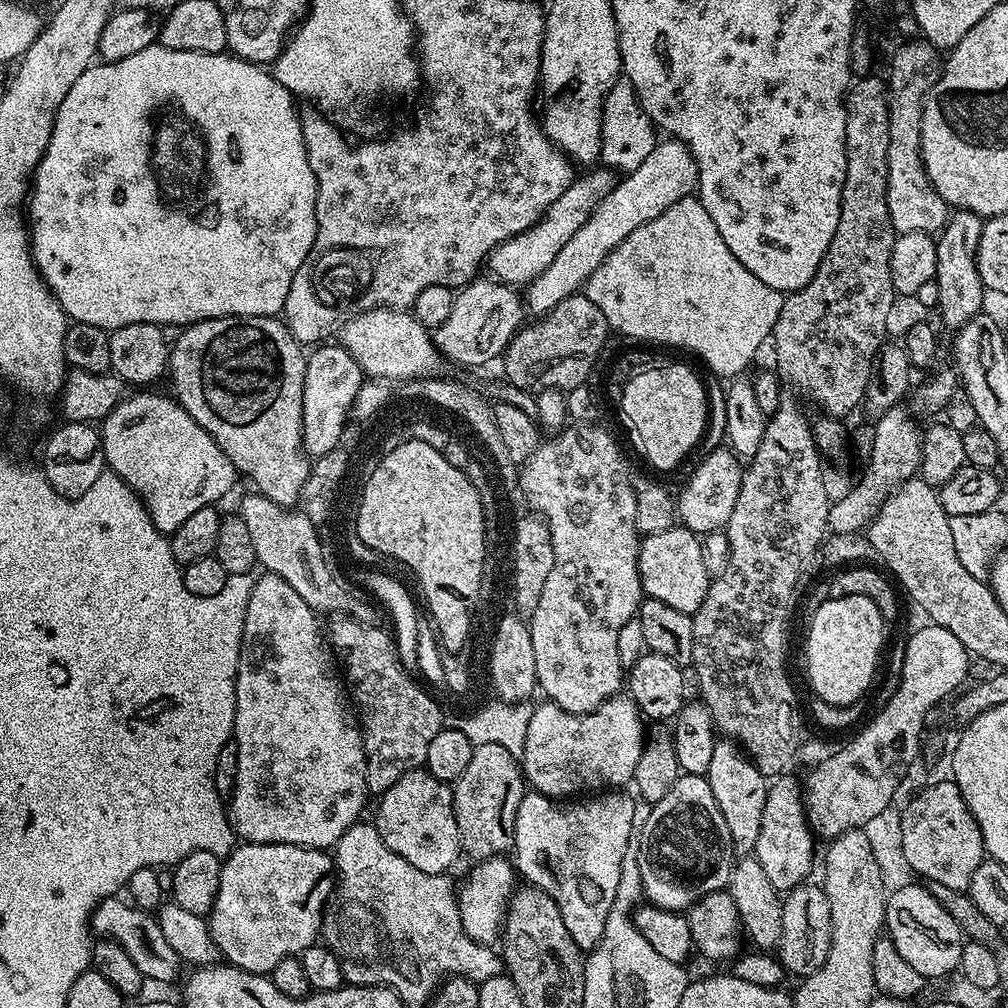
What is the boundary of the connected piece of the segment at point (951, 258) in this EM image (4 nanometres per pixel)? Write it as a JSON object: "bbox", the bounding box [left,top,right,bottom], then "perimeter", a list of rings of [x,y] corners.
{"bbox":[935,210,986,330],"perimeter":[[[956,210],[949,215],[948,221],[935,237],[936,253],[936,278],[939,289],[938,314],[940,320],[949,330],[962,327],[976,316],[981,315],[986,297],[986,289],[982,278],[978,274],[978,242],[982,238],[984,220],[978,214]]]}

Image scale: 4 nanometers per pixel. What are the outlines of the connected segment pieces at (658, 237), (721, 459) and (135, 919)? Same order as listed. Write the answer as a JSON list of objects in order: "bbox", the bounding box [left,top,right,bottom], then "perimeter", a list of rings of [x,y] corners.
[{"bbox":[582,195,785,378],"perimeter":[[[695,195],[686,196],[678,202],[674,202],[664,213],[634,230],[590,274],[584,283],[582,292],[583,295],[590,298],[590,302],[594,302],[594,306],[598,306],[598,310],[602,310],[609,329],[616,331],[617,328],[622,335],[633,336],[636,339],[633,341],[636,342],[651,342],[653,345],[673,344],[676,348],[685,348],[686,351],[693,352],[698,359],[704,360],[705,366],[710,371],[717,372],[720,376],[728,376],[727,378],[736,378],[747,373],[744,371],[751,366],[752,359],[760,352],[760,347],[766,344],[771,337],[774,322],[778,322],[778,314],[782,310],[785,297],[785,293],[774,290],[770,286],[766,286],[766,282],[754,278],[754,274],[750,274],[750,270],[746,270],[746,266],[742,266],[742,262],[738,262],[738,258],[734,258],[734,254],[730,254],[730,246],[726,246],[726,242],[722,242],[722,234],[718,234],[718,226],[714,226],[714,218],[710,218],[710,214],[706,214],[706,206],[702,206],[702,202]]]},{"bbox":[675,446,743,534],"perimeter":[[[721,446],[706,453],[704,461],[693,470],[692,477],[685,482],[680,496],[678,492],[675,497],[679,523],[697,534],[725,531],[730,522],[730,514],[734,514],[734,502],[738,502],[738,490],[742,486],[743,477],[741,457],[731,448]]]},{"bbox":[91,895,182,984],"perimeter":[[[119,895],[107,896],[97,904],[96,909],[92,911],[91,931],[97,937],[113,940],[118,946],[122,946],[122,950],[130,954],[130,962],[138,966],[145,981],[157,980],[160,984],[172,984],[176,979],[179,981],[182,961],[162,936],[157,917],[151,911],[136,907],[127,899],[124,899],[125,901],[120,899]]]}]

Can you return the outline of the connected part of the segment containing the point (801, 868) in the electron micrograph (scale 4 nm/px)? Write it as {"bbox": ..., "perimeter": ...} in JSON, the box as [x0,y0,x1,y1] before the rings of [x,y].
{"bbox":[754,778,818,894],"perimeter":[[[776,778],[771,781],[754,851],[757,862],[766,873],[766,878],[770,878],[770,886],[774,886],[781,894],[787,894],[793,888],[798,888],[805,883],[811,877],[808,875],[812,872],[812,863],[815,860],[817,863],[818,860],[817,837],[808,825],[808,813],[804,811],[801,781],[788,779]]]}

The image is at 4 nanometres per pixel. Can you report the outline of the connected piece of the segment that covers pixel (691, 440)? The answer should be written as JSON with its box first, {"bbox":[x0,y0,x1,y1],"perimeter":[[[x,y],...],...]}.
{"bbox":[620,363,708,472],"perimeter":[[[661,363],[654,370],[642,370],[622,385],[620,408],[640,439],[644,456],[660,472],[676,468],[695,446],[708,420],[708,396],[704,384],[684,364]]]}

